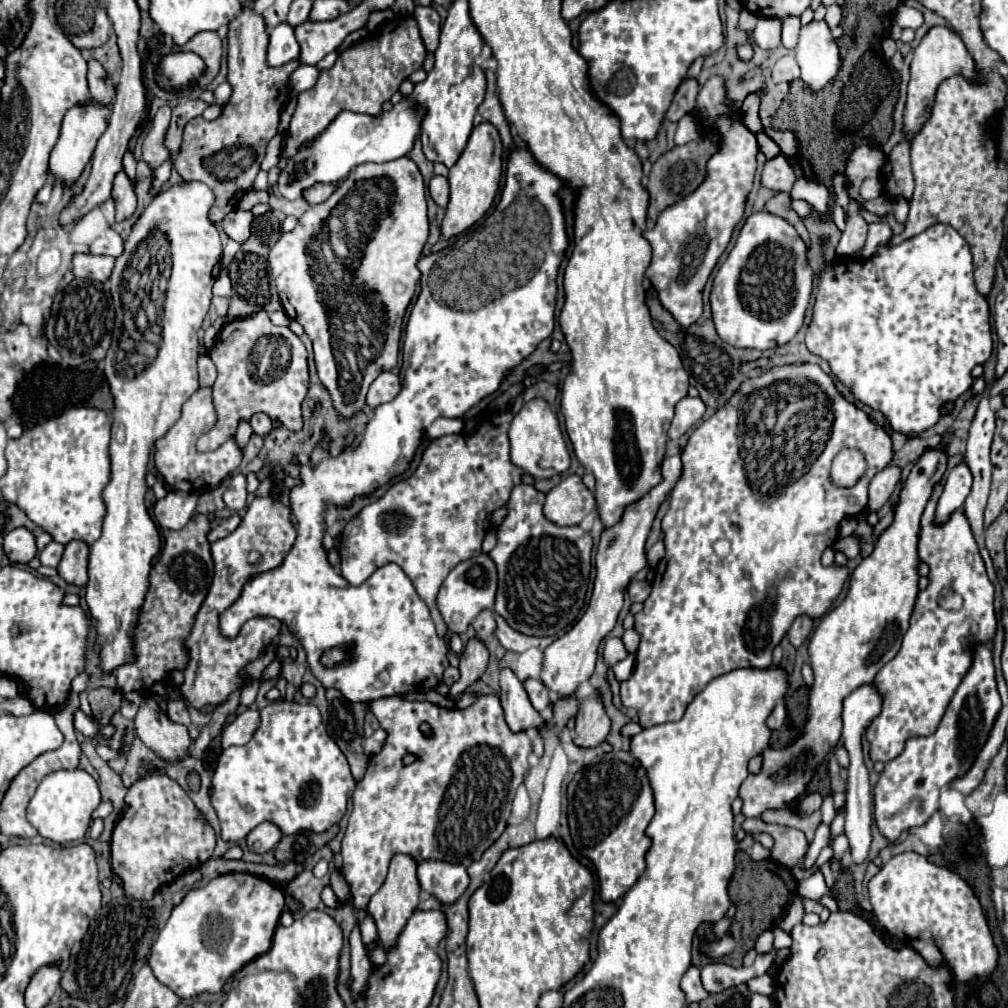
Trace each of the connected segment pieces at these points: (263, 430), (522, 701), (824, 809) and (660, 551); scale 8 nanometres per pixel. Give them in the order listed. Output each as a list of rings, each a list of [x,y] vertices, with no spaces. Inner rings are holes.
[[[259,412],[259,414],[255,414],[255,416],[251,416],[251,426],[253,426],[253,432],[257,432],[257,434],[261,434],[261,436],[265,436],[265,434],[269,434],[271,432],[271,428],[273,428],[273,422],[271,422],[271,418],[267,416],[267,414],[263,414],[263,412]]]
[[[501,668],[501,704],[505,710],[505,718],[509,728],[521,732],[527,728],[541,728],[545,720],[531,708],[531,702],[527,700],[527,692],[523,688],[523,682],[513,674],[509,668]]]
[[[827,796],[825,800],[823,800],[823,806],[821,806],[821,814],[823,814],[823,822],[825,824],[831,824],[833,822],[833,818],[835,818],[835,806],[833,806],[833,796]]]
[[[657,540],[657,542],[649,548],[649,552],[647,552],[649,566],[657,566],[657,562],[659,562],[663,556],[665,556],[665,544],[663,544],[663,540]]]

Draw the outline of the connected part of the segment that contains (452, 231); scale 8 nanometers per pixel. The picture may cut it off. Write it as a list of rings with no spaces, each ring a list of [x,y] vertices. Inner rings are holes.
[[[479,124],[477,128],[473,128],[461,158],[449,170],[447,180],[451,186],[451,196],[445,210],[445,218],[441,222],[441,234],[445,238],[453,238],[465,232],[493,206],[495,194],[499,190],[499,180],[501,180],[501,158],[493,158],[495,144],[499,144],[497,140],[499,140],[499,134],[495,128],[491,128],[489,124]]]

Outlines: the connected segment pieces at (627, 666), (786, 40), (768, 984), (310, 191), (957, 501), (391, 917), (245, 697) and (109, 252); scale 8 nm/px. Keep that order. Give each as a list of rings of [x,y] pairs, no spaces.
[[[629,654],[625,660],[621,660],[621,662],[617,662],[615,666],[613,666],[613,672],[615,672],[615,678],[619,680],[619,682],[623,682],[623,680],[627,680],[627,678],[631,678],[631,672],[633,672],[633,666],[635,666],[635,654]]]
[[[789,16],[787,20],[783,20],[783,46],[787,50],[795,50],[797,38],[799,38],[799,18],[797,16]]]
[[[765,974],[765,976],[759,976],[759,978],[753,978],[747,982],[747,988],[749,992],[755,992],[755,994],[771,994],[773,992],[773,980]]]
[[[317,182],[317,184],[313,184],[311,188],[307,188],[307,190],[303,190],[303,198],[307,200],[307,204],[321,204],[321,202],[325,202],[333,192],[335,192],[335,188],[337,188],[337,184],[321,184],[321,182]]]
[[[959,464],[947,476],[947,482],[943,486],[943,494],[937,502],[935,522],[943,524],[943,522],[947,522],[947,518],[953,512],[961,510],[969,492],[971,492],[971,472],[967,472],[965,464]]]
[[[395,854],[391,858],[385,884],[371,898],[369,908],[367,908],[367,912],[371,912],[371,916],[377,922],[379,936],[383,936],[383,948],[391,948],[391,944],[395,944],[395,936],[399,936],[399,932],[403,930],[407,916],[411,916],[411,912],[417,908],[419,892],[421,892],[421,888],[419,888],[419,880],[417,880],[417,860],[413,860],[407,854]]]
[[[249,680],[243,690],[241,690],[241,704],[243,706],[251,706],[255,702],[255,696],[257,696],[257,690],[259,690],[259,682],[257,680]]]
[[[107,228],[99,238],[95,238],[91,242],[89,252],[91,254],[105,254],[105,256],[117,258],[123,252],[123,240],[121,240],[121,236],[113,228]]]

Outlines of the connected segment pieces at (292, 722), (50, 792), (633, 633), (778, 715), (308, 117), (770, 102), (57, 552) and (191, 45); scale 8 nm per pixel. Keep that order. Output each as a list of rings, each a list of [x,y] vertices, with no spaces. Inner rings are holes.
[[[287,700],[269,704],[261,710],[261,726],[247,744],[229,746],[221,752],[213,784],[213,808],[217,812],[221,838],[225,842],[243,840],[261,822],[275,824],[283,836],[295,834],[299,830],[325,832],[343,818],[347,812],[347,800],[355,790],[355,780],[351,776],[347,758],[339,750],[337,742],[327,734],[319,708],[315,704],[297,704]]]
[[[59,770],[51,772],[39,784],[35,796],[27,806],[29,824],[47,840],[55,844],[67,844],[81,840],[91,824],[91,812],[99,806],[101,794],[97,782],[85,770]]]
[[[631,628],[625,630],[622,640],[625,648],[627,648],[627,652],[637,652],[637,648],[639,648],[639,640],[641,640],[641,637],[634,628]]]
[[[779,702],[767,718],[767,728],[777,730],[777,728],[783,726],[783,722],[785,722],[785,702]]]
[[[415,18],[397,22],[397,28],[379,28],[367,38],[367,42],[347,48],[333,68],[321,70],[319,80],[311,90],[299,94],[299,104],[291,118],[289,136],[285,138],[285,156],[293,158],[299,150],[309,146],[343,110],[369,116],[381,114],[381,104],[399,90],[399,84],[409,78],[413,70],[423,66],[425,54],[427,50]]]
[[[789,82],[775,84],[775,86],[771,86],[771,88],[765,92],[759,109],[761,120],[770,120],[783,103],[783,98],[787,96],[787,92],[789,92]]]
[[[49,542],[47,546],[45,546],[45,550],[39,554],[39,560],[41,560],[41,564],[43,566],[51,566],[51,568],[55,568],[57,564],[59,564],[59,560],[61,560],[61,556],[63,556],[63,544],[55,544],[55,542]]]
[[[199,32],[187,44],[175,46],[173,50],[195,52],[197,56],[201,56],[201,60],[205,62],[205,72],[203,72],[203,84],[205,86],[217,76],[219,64],[221,64],[221,52],[223,52],[221,38],[217,36],[217,32]]]

